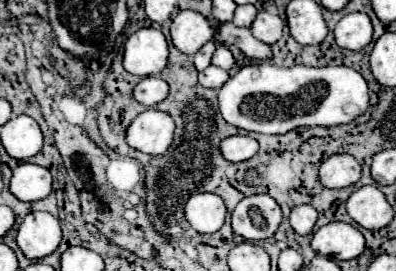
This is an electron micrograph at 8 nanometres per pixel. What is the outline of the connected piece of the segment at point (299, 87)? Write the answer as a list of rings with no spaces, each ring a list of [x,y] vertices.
[[[252,64],[240,68],[218,90],[220,114],[236,128],[286,134],[298,126],[336,126],[356,120],[368,108],[366,80],[348,66],[290,66],[280,68],[274,64]]]

